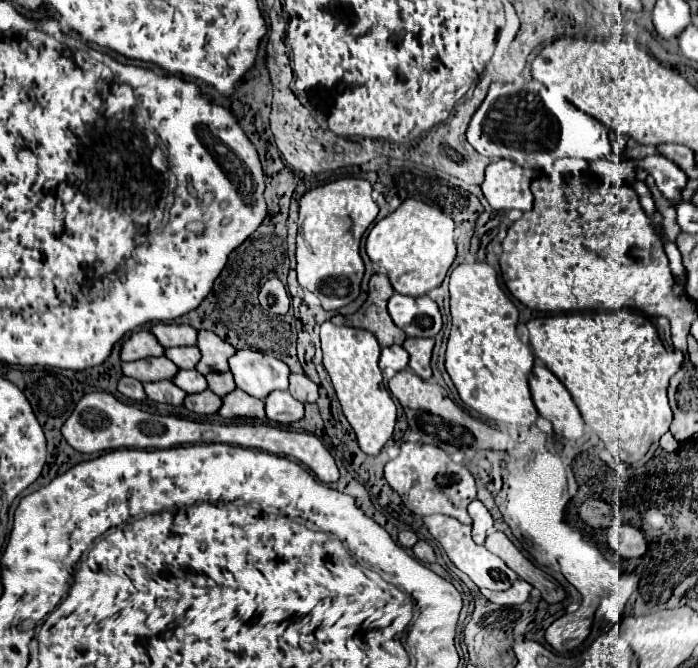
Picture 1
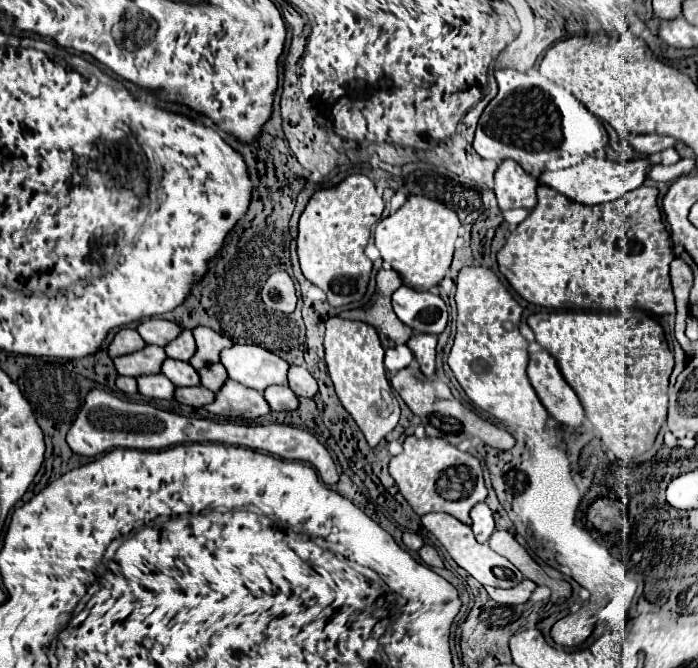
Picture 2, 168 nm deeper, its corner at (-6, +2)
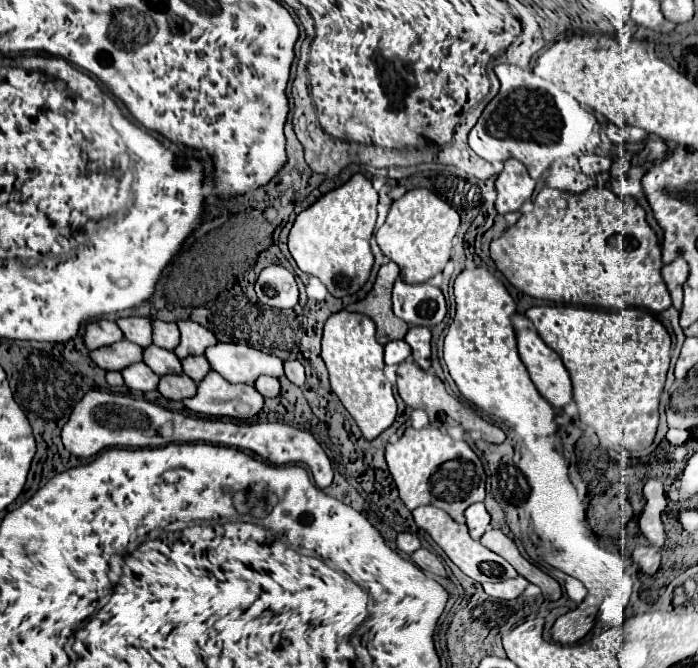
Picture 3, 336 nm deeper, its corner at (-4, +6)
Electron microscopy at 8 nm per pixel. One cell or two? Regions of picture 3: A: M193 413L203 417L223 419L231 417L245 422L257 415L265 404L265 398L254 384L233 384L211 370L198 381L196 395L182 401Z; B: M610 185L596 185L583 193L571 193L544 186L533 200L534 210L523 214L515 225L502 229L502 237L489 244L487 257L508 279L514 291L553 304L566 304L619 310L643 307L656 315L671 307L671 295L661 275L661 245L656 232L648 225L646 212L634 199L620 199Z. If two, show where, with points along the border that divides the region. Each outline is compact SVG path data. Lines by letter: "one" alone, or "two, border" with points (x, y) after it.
A: one
B: one

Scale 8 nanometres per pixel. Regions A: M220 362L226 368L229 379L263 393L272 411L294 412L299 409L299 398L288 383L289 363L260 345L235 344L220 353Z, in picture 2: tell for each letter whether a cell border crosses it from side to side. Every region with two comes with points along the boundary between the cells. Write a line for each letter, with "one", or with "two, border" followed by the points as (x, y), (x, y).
A: two, border (288, 385), (272, 384), (263, 393)

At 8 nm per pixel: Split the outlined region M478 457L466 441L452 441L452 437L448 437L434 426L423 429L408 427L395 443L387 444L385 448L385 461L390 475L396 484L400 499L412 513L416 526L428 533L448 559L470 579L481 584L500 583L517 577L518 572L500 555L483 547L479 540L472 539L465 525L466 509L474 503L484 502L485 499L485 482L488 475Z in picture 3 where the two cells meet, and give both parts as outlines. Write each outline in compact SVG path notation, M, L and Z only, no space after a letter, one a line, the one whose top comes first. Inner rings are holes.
M434 426L423 429L408 427L395 443L387 444L385 448L385 461L390 475L396 484L400 499L407 509L412 512L421 506L438 507L460 524L465 524L466 509L474 503L484 502L485 499L485 482L488 475L478 457L466 441L452 441L452 437L448 437L446 433L442 433Z
M421 506L411 513L416 526L428 533L429 537L435 541L435 544L448 556L448 559L462 573L468 575L470 579L474 579L474 581L481 584L500 583L519 575L508 561L505 561L505 559L497 555L497 553L493 553L490 549L483 547L479 540L472 539L468 527L465 524L456 523L443 509L433 506Z

